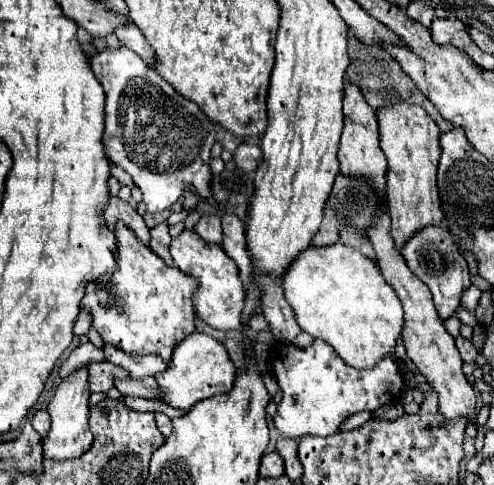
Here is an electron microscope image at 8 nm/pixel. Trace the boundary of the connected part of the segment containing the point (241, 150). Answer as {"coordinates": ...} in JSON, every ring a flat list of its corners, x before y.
{"coordinates":[[241,144,233,156,233,160,237,162,237,166,243,170,243,172,255,172,257,166,261,164,263,160,263,152,261,152,261,146,257,144]]}

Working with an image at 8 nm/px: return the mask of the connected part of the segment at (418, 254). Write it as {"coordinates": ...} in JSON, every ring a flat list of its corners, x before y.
{"coordinates":[[441,224,421,228,419,232,415,232,403,244,401,254,407,260,407,266,411,268,411,272,429,286,439,316,443,320,449,318,449,316,453,316,455,310,457,310,457,306,459,306,459,302,461,302,463,292,471,286,471,282,469,282,467,262,461,256,461,252,459,252,459,248,455,244,455,238,449,232,449,228,447,226,441,226]]}

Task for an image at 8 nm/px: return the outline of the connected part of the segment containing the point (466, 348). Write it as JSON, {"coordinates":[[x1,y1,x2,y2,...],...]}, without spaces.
{"coordinates":[[457,336,457,338,455,338,455,346,457,346,457,350,459,350,463,362,475,362,475,358,477,358,477,350,475,350,475,346,473,346,467,338]]}

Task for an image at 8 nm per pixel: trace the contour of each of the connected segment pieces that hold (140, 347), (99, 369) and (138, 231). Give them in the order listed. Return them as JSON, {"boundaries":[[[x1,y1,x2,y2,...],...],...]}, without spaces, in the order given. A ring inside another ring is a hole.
{"boundaries":[[[125,226,117,230,117,272,103,276,95,284,89,284,83,298,83,308,87,308,93,316,93,328,101,334,103,342,113,344,125,352,135,354,159,354,167,366,171,364,171,354,175,346,195,332,195,304,193,294,197,290,195,278,189,278,187,274,181,274,175,266,167,266,153,254,147,246,141,246]],[[99,362,99,364,89,364,89,386,91,392,107,392,115,386,115,380,119,378,129,378,129,374,111,362]],[[119,198,109,200,109,206,105,208,105,220,107,220,107,226,109,226,111,232,115,230,117,222,123,222,143,244,149,244,149,240,151,240,149,228,145,226,145,222,137,214,137,210,131,208,127,202,123,202]]]}

